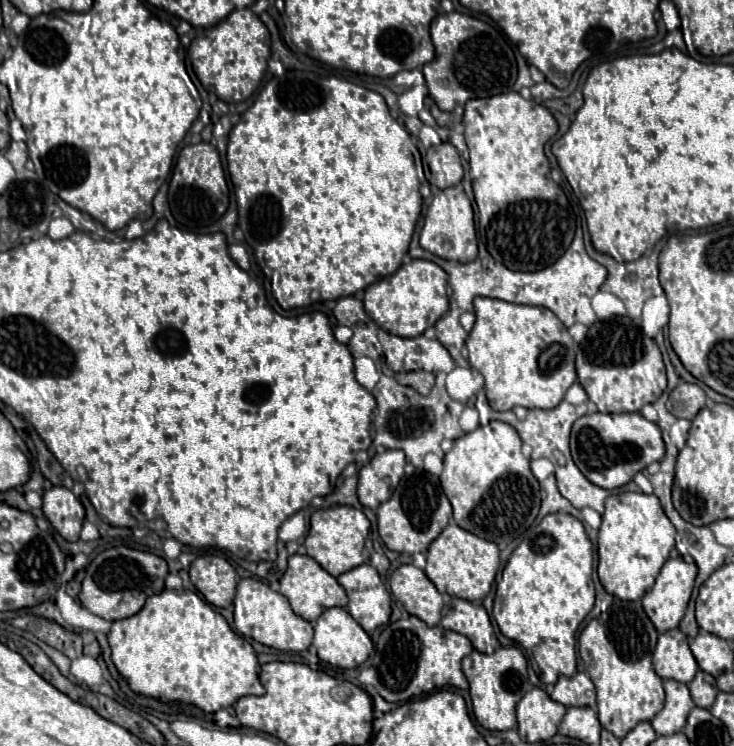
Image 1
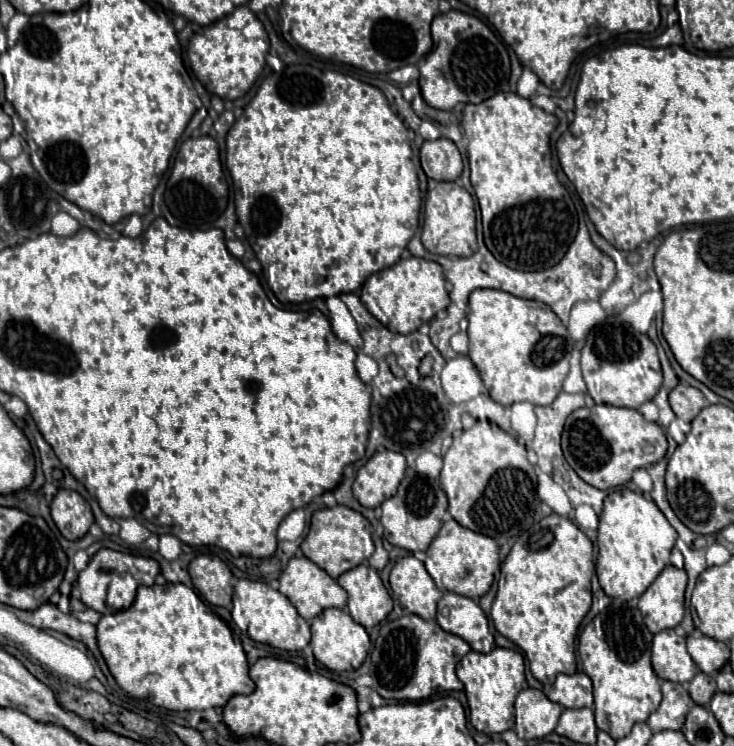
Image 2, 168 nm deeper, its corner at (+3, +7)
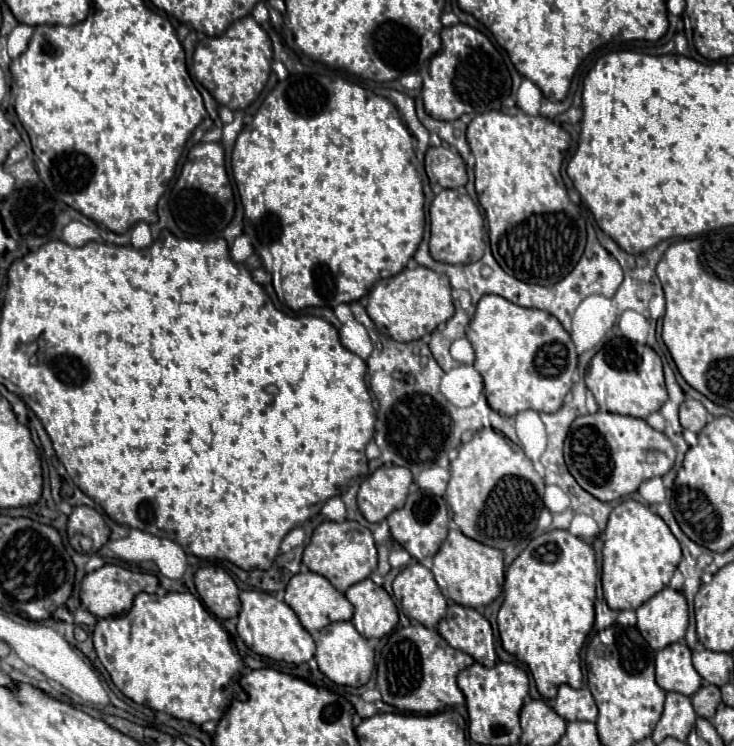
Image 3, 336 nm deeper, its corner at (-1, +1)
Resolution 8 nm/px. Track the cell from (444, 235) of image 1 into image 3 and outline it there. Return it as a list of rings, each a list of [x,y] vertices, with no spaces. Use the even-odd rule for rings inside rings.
[[[443,189],[429,207],[431,213],[431,239],[429,251],[435,261],[441,263],[473,263],[483,257],[483,215],[479,213],[467,191]]]

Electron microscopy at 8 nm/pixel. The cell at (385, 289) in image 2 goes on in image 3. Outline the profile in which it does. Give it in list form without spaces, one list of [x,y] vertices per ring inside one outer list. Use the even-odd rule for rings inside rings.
[[[427,267],[403,269],[399,275],[381,279],[369,293],[367,313],[377,329],[395,341],[415,341],[425,333],[431,333],[439,323],[453,317],[453,297],[449,279],[443,273],[435,273]]]

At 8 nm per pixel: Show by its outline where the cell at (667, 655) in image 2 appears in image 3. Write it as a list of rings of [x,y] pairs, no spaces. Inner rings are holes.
[[[683,641],[659,649],[655,657],[655,667],[657,683],[665,691],[677,691],[691,697],[703,685],[703,679],[691,663],[691,651]]]

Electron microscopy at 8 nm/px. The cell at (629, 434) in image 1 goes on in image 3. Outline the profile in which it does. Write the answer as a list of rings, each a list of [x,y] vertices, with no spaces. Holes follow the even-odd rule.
[[[597,411],[595,415],[583,415],[573,421],[569,435],[565,439],[565,463],[569,473],[587,493],[597,497],[599,501],[615,501],[623,495],[637,491],[641,481],[651,477],[663,477],[675,463],[675,447],[663,433],[649,427],[645,419],[617,415],[609,411]]]

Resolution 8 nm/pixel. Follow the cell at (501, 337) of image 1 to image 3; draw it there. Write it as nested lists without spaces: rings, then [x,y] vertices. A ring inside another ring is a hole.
[[[485,295],[477,303],[467,339],[477,355],[473,367],[481,373],[487,401],[495,411],[505,415],[525,409],[555,413],[563,405],[573,385],[577,351],[557,317],[541,309],[515,305],[499,295]]]

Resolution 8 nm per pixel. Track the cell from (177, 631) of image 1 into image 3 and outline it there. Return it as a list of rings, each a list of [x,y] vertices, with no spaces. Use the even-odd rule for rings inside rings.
[[[139,593],[133,601],[133,607],[125,615],[97,621],[93,645],[99,661],[111,675],[111,681],[125,697],[155,711],[169,713],[177,719],[197,725],[211,719],[219,721],[235,699],[247,699],[247,693],[239,683],[245,673],[243,659],[237,655],[223,625],[191,593],[165,593],[163,597]]]

